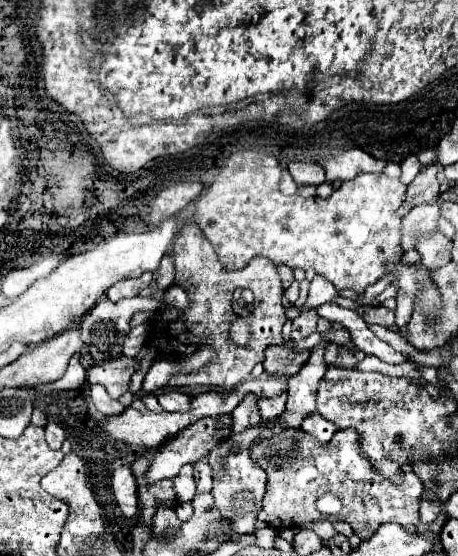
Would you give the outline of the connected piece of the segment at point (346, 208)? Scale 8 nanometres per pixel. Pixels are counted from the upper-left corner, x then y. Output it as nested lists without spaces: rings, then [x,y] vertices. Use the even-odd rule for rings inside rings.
[[[236,151],[218,173],[214,183],[196,199],[194,203],[194,221],[204,231],[208,241],[212,243],[220,263],[224,269],[242,269],[252,257],[264,255],[274,265],[288,265],[292,269],[314,269],[334,283],[336,289],[352,289],[356,293],[364,293],[368,285],[378,283],[384,275],[396,273],[392,285],[398,289],[398,295],[410,295],[422,313],[430,317],[442,301],[434,283],[430,283],[430,271],[422,263],[404,265],[402,263],[402,247],[400,247],[400,229],[402,219],[396,215],[396,209],[402,205],[406,197],[406,185],[402,181],[394,181],[384,173],[366,173],[358,175],[358,179],[342,183],[330,197],[286,197],[278,189],[280,181],[280,165],[274,157],[258,153],[258,151]],[[394,259],[394,269],[388,271],[388,261]]]

